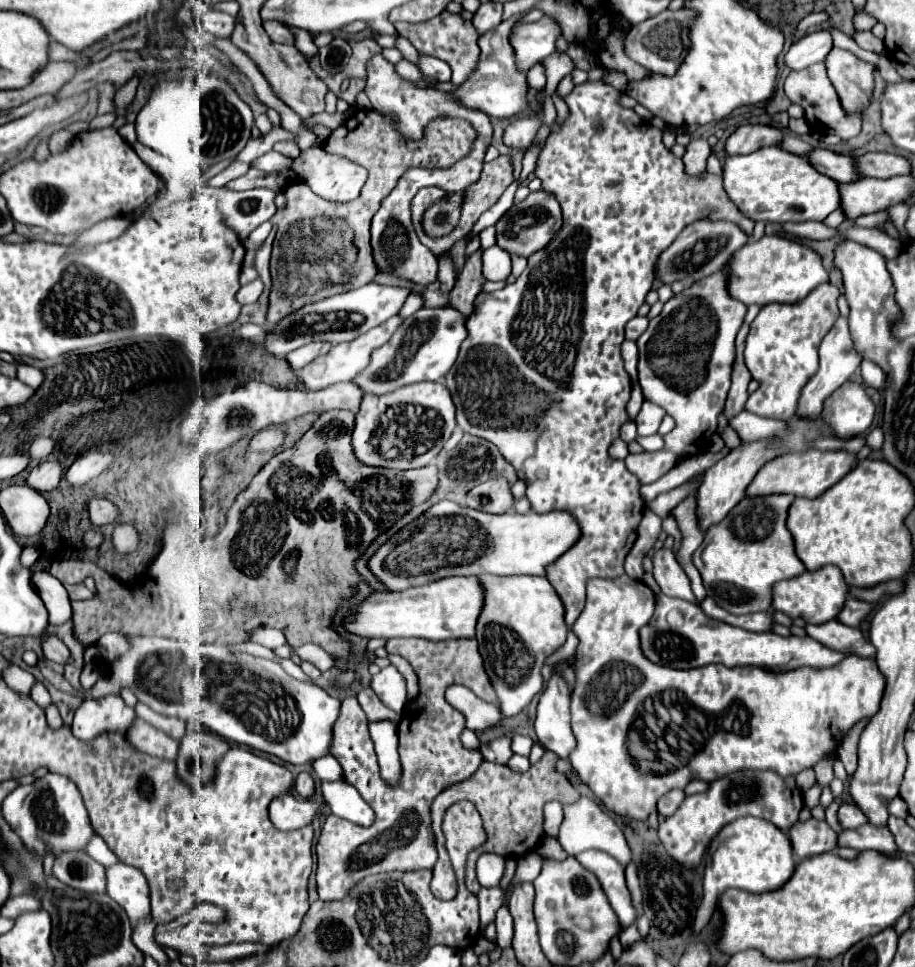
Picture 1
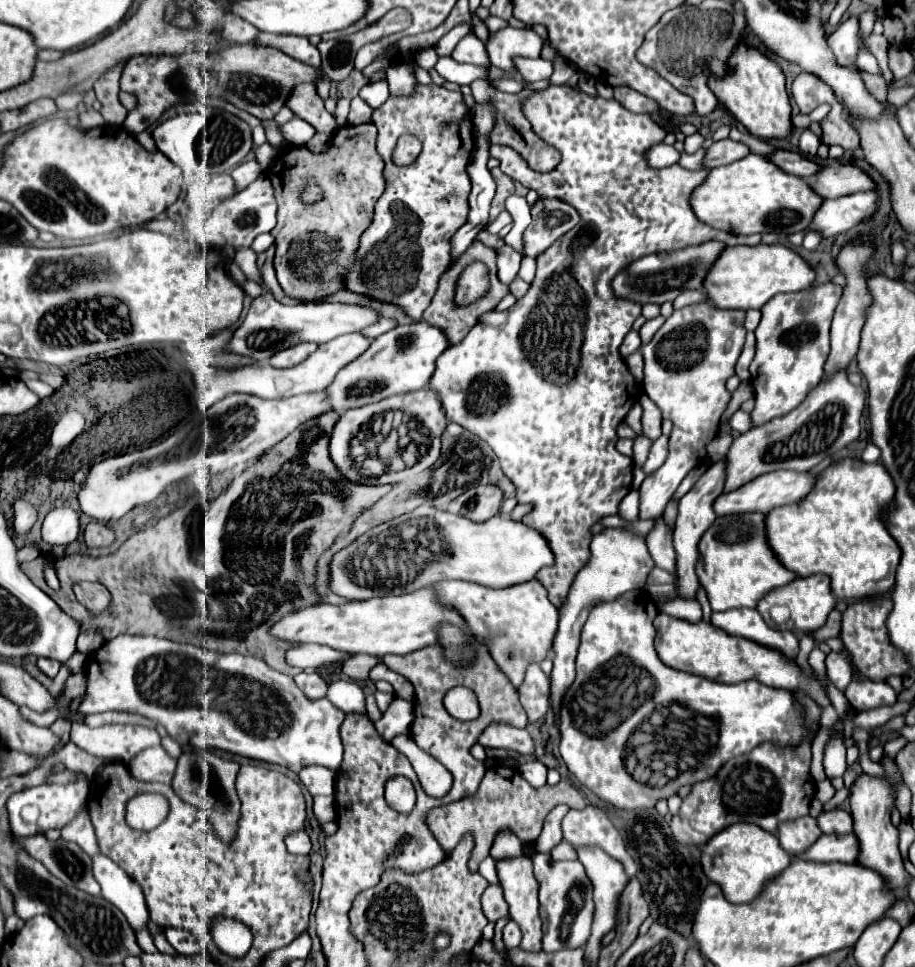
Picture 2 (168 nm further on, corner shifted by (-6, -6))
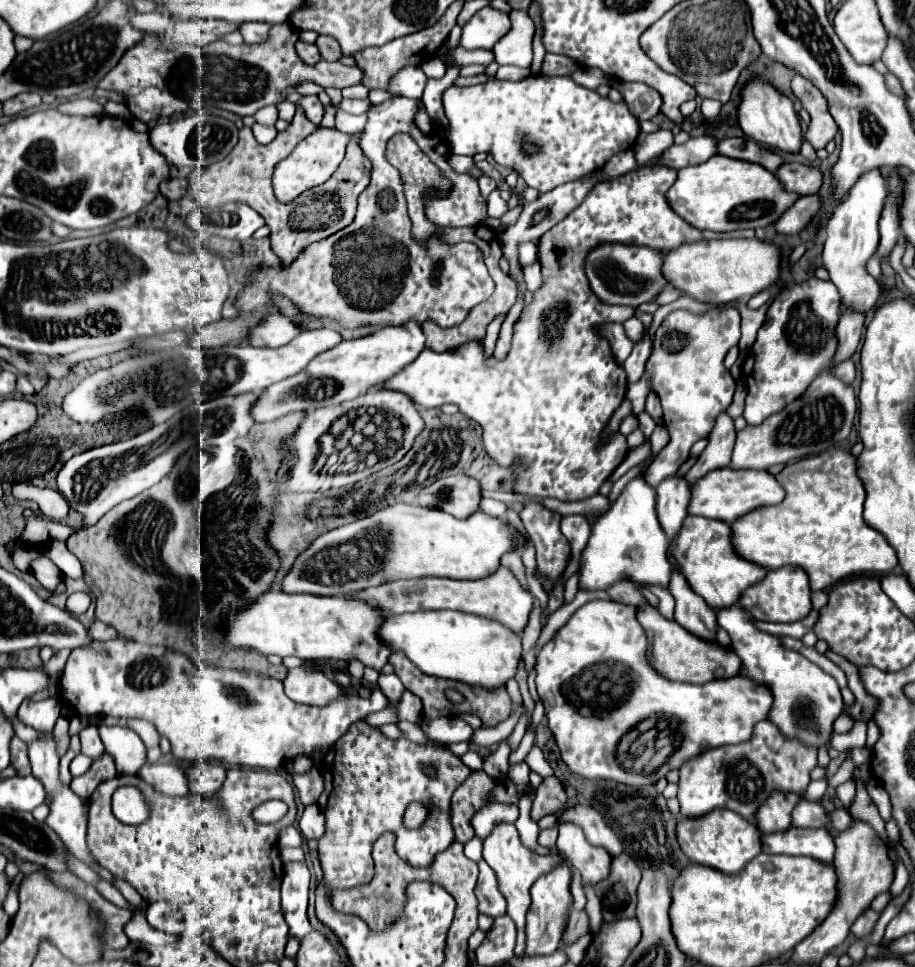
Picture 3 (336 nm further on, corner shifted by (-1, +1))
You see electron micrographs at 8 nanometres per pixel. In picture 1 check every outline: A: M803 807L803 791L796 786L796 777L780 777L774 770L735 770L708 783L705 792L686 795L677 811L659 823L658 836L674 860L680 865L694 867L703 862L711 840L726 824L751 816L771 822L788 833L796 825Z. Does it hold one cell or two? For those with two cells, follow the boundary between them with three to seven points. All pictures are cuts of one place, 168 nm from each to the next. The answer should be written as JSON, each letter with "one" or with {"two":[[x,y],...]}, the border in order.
{"A":"one"}

